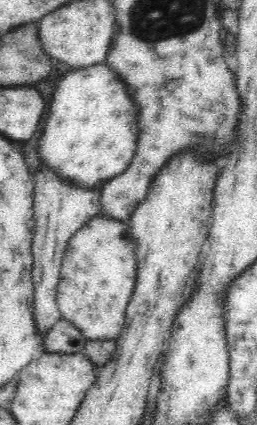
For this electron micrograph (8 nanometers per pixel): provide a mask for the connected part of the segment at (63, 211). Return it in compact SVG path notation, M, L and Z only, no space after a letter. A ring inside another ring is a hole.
M46 167L40 168L34 185L35 229L31 241L31 256L34 320L38 332L45 335L62 318L56 295L61 280L60 267L68 241L79 228L85 227L92 217L101 213L101 190L85 190L77 184L59 180L56 174Z

